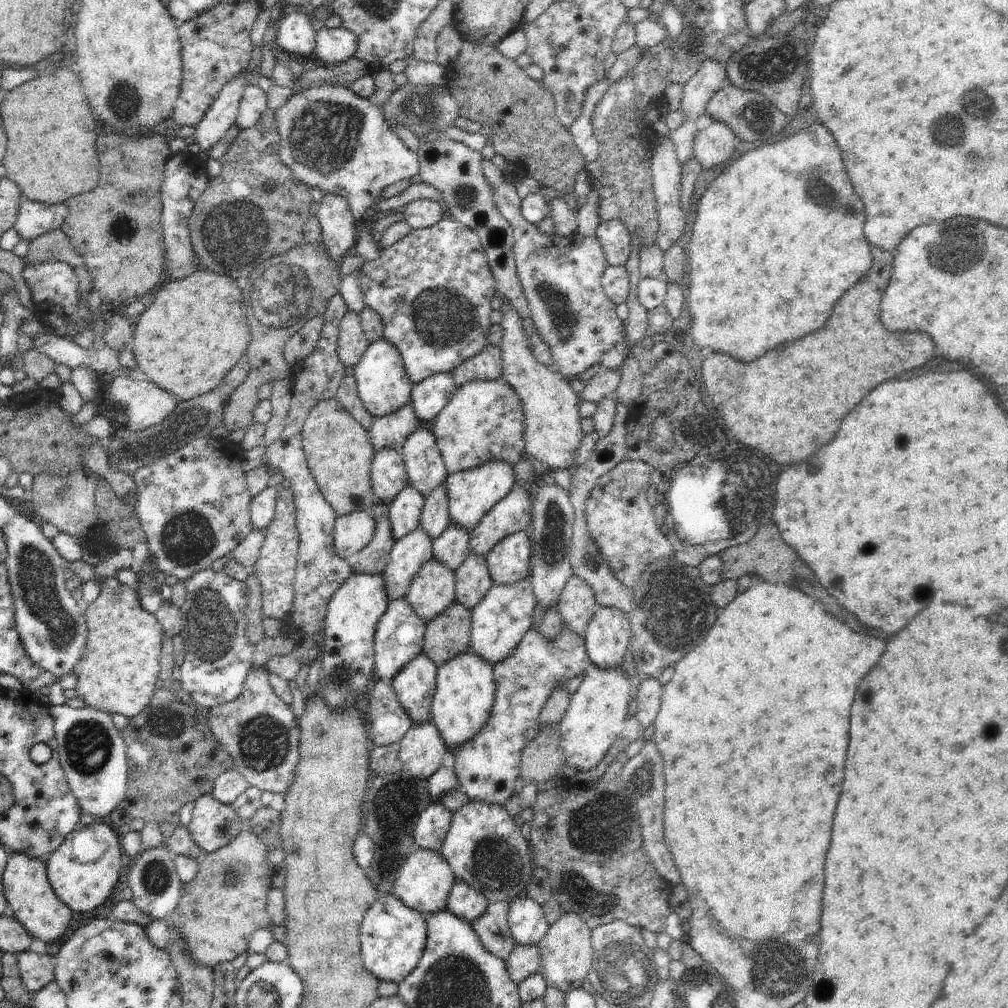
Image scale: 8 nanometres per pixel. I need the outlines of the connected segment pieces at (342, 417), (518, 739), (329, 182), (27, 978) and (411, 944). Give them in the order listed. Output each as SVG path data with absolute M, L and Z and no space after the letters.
M335 398L320 401L308 415L301 432L312 476L338 517L374 507L371 466L375 450L367 431Z
M565 625L562 626L562 632L554 642L548 642L544 638L540 626L538 628L530 626L530 630L524 634L524 638L516 646L516 650L512 650L512 654L506 660L493 665L496 693L490 718L488 718L486 726L471 741L453 753L455 756L454 768L461 784L460 789L468 795L470 801L478 801L487 805L497 804L504 807L504 804L510 800L510 796L514 794L514 782L520 775L521 752L529 740L527 730L539 726L542 708L552 692L556 690L556 686L566 686L568 680L580 673L587 672L592 666L593 663L586 651L585 634L580 636Z
M346 84L336 85L319 85L312 86L308 89L303 88L300 92L294 92L293 95L274 113L277 133L279 134L279 149L278 154L282 164L287 166L292 171L292 176L302 184L310 188L319 188L324 195L340 195L348 201L350 212L353 214L355 220L361 221L367 218L367 212L371 211L375 203L379 200L382 191L391 184L402 179L415 180L419 171L418 155L408 149L408 147L398 138L392 131L390 124L386 122L383 117L381 108L370 103L367 99L359 97L353 90L350 90Z
M30 950L17 953L19 975L26 988L38 992L55 978L55 960L52 956L41 955Z
M393 894L377 898L372 906L364 914L360 925L361 957L364 968L376 977L380 982L396 982L400 984L418 966L425 949L427 937L427 919L416 910L408 908L399 898Z

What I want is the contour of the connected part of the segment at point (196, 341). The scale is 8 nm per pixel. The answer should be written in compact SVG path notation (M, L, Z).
M198 268L188 278L182 280L164 282L163 286L156 290L155 301L140 315L135 329L135 337L131 345L134 353L134 360L137 363L137 370L144 377L160 388L167 390L170 394L180 396L183 401L199 397L200 395L209 393L214 390L222 381L223 378L238 364L238 361L245 356L247 346L250 342L250 327L248 326L245 310L242 307L242 291L236 285L236 280L226 275L219 275L212 272L210 269Z

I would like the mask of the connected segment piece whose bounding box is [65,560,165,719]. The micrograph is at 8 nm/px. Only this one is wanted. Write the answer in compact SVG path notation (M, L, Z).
M84 560L68 562L65 567L66 569L72 570L75 575L80 576L84 582L99 579L102 585L101 593L98 598L96 598L96 600L90 604L83 605L83 613L86 617L88 634L85 651L83 652L83 657L79 662L79 669L77 671L77 684L75 686L76 694L82 698L88 707L107 712L108 714L116 712L118 714L124 714L126 718L134 718L137 714L140 714L144 710L145 706L148 706L148 703L150 700L152 700L153 692L155 691L154 684L156 684L156 680L159 678L161 650L163 647L163 641L165 639L163 634L163 626L160 624L160 621L155 617L154 614L148 613L142 609L142 606L140 605L140 598L137 595L135 586L120 583L116 577L113 579L100 579L97 575L93 574L93 565L89 565Z

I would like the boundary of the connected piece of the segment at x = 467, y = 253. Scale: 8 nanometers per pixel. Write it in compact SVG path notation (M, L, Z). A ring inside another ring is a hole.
M449 215L443 216L432 226L418 230L411 229L410 234L407 234L402 240L395 242L388 248L380 250L378 258L365 260L364 264L359 268L359 282L363 290L364 306L368 306L380 315L383 324L383 338L388 342L392 342L398 348L408 379L414 385L420 384L422 380L426 380L428 376L432 376L432 374L437 374L438 372L453 373L462 362L466 362L468 358L473 358L476 354L480 354L480 350L484 350L486 346L489 346L487 340L488 330L493 326L490 322L490 313L493 311L491 302L498 295L497 283L487 262L485 246L480 244L479 236L473 229L460 224L460 222Z

